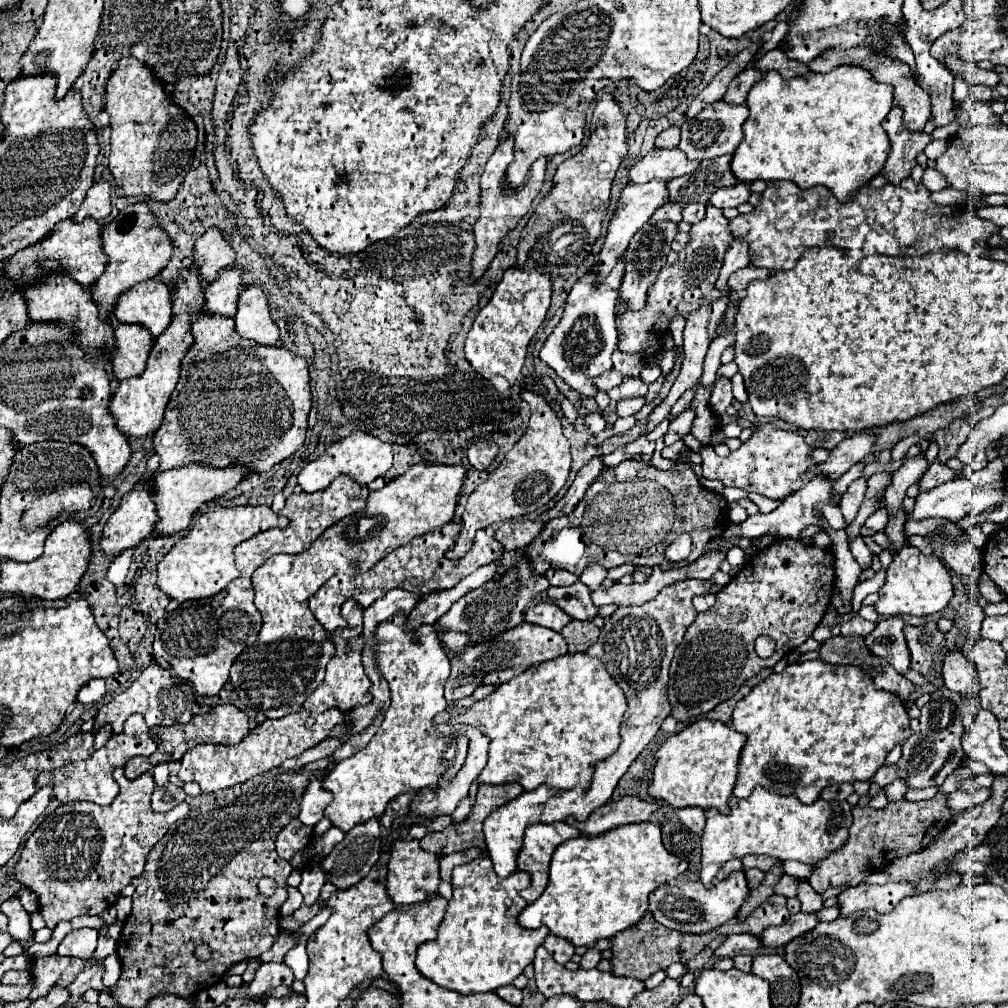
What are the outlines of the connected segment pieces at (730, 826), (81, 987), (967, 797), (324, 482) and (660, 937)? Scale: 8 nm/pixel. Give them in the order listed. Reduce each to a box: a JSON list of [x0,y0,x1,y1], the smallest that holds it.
[[700,786,852,884],[68,962,106,1006],[948,788,990,816],[298,432,392,492],[610,914,718,982]]

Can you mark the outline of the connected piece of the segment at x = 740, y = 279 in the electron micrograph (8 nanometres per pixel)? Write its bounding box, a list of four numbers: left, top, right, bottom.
[728,268,772,290]

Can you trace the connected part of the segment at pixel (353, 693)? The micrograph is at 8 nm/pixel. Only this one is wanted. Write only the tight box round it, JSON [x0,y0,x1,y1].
[304,598,372,728]

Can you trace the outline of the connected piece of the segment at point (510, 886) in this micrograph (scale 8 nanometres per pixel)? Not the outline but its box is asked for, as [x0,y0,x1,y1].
[416,856,548,994]

